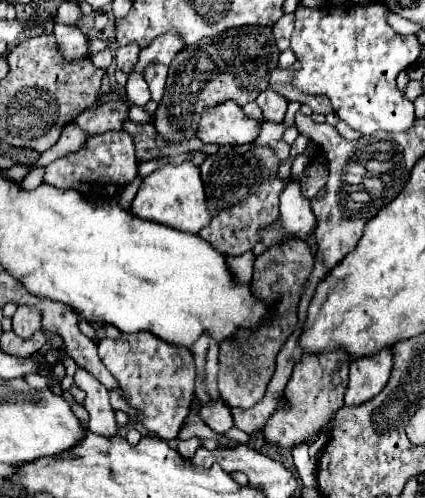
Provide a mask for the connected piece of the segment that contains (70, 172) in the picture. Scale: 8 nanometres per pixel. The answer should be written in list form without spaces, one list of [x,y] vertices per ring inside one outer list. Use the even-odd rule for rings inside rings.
[[[125,130],[103,132],[89,136],[79,152],[57,158],[45,168],[45,182],[57,188],[81,190],[87,196],[115,196],[119,186],[127,186],[137,176],[137,158],[133,148],[133,138]]]

